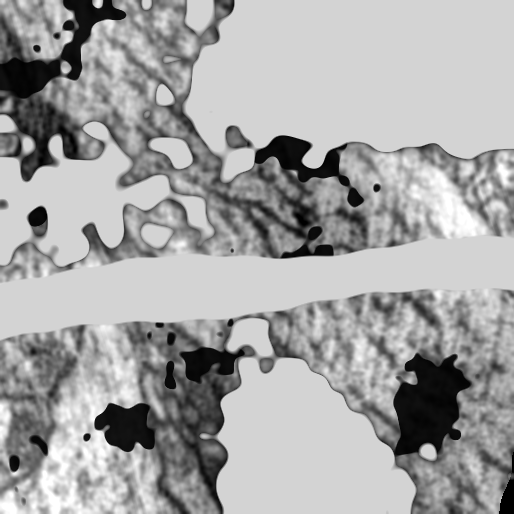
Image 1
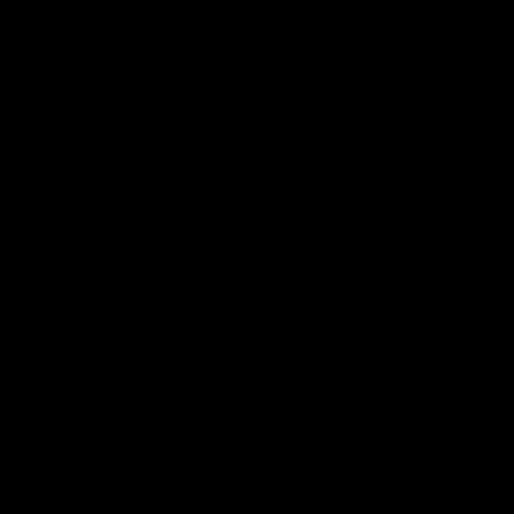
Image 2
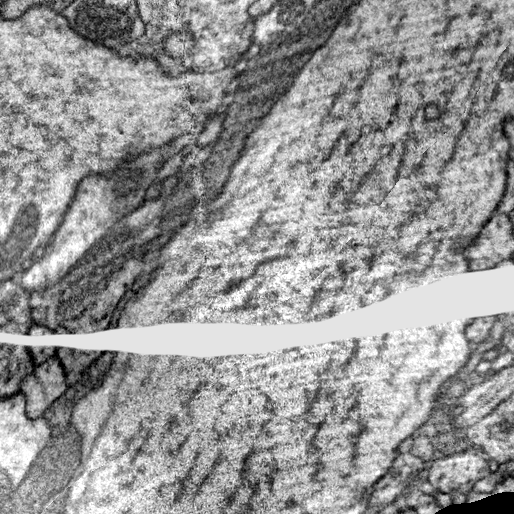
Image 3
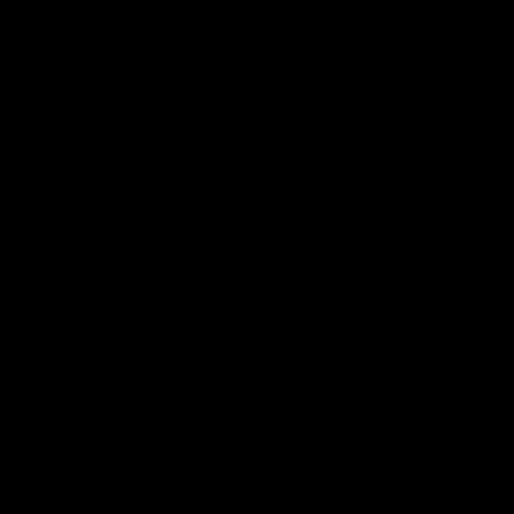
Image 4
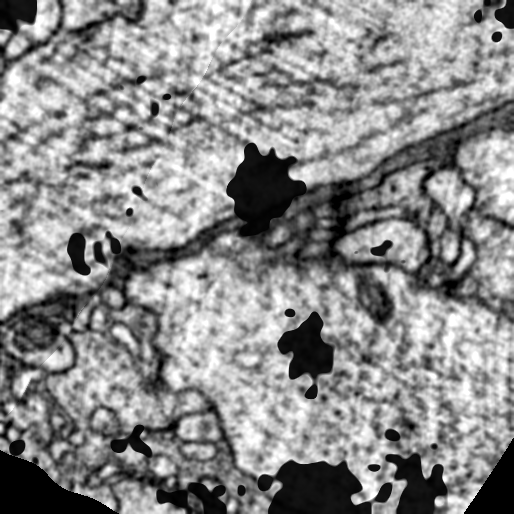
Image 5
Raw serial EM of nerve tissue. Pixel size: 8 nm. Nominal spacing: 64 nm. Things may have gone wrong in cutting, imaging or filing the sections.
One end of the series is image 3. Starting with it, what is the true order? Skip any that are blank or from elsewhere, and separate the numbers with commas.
3, 1, 5

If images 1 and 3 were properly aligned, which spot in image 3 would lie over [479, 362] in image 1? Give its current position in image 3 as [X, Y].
[299, 473]

